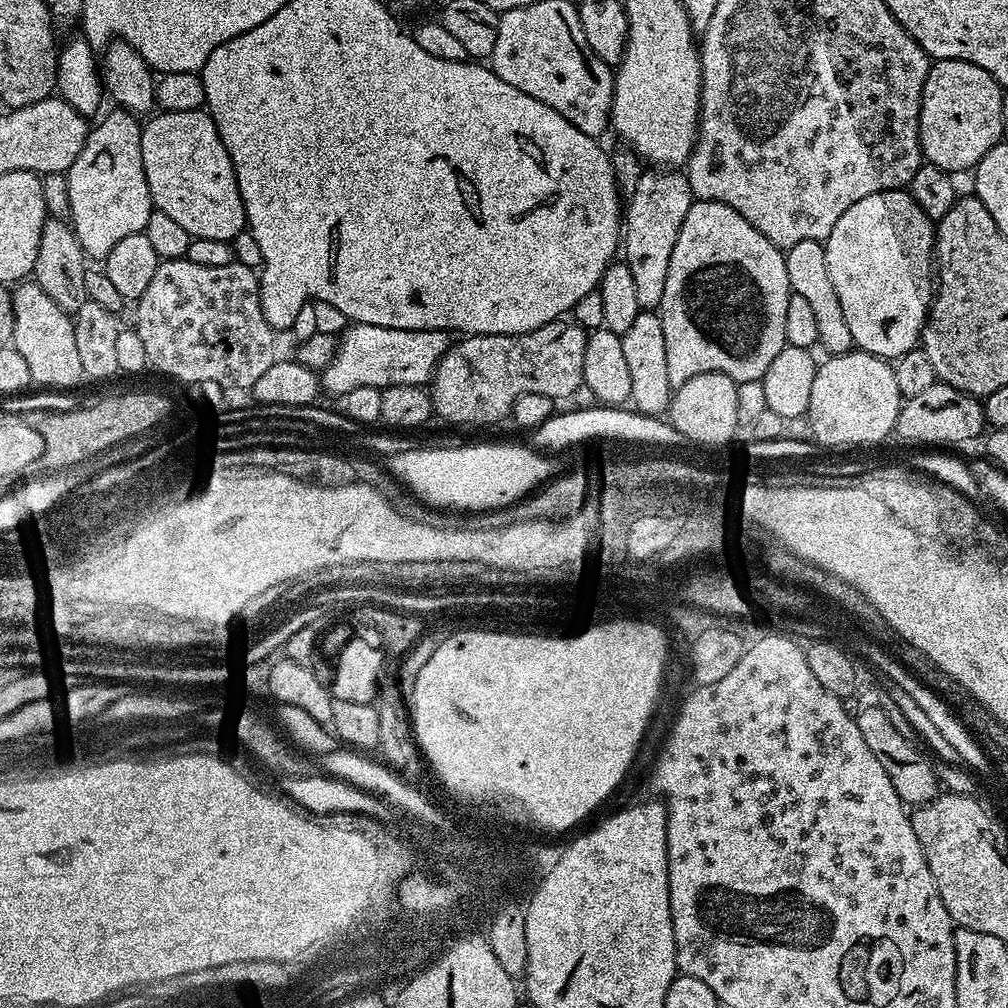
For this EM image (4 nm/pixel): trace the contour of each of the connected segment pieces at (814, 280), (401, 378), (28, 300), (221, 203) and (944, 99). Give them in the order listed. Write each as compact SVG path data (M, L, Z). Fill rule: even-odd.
M807 240L806 242L798 242L798 246L790 246L784 252L784 261L786 262L786 278L790 278L790 286L793 292L802 294L802 298L806 298L806 302L810 302L810 311L814 314L814 322L816 323L816 342L817 345L822 349L825 348L825 353L831 354L833 356L840 356L844 352L853 351L854 345L852 339L850 338L850 329L846 327L846 318L842 315L842 305L838 303L838 293L834 291L834 282L830 282L830 270L826 266L826 250L824 249L823 243L819 240Z
M353 323L338 340L336 357L322 370L322 388L340 397L358 386L386 389L399 384L427 385L436 372L436 363L447 354L450 336L430 330L394 330L386 326Z
M35 282L17 283L12 292L12 309L16 321L10 344L22 354L33 385L72 388L85 379L82 361L78 359L78 346L74 342L73 317L64 312L42 286Z
M204 108L157 111L151 118L143 121L140 133L142 170L146 170L146 186L150 186L155 211L174 218L174 222L178 222L178 226L182 226L182 230L186 230L192 238L218 238L230 242L239 232L245 231L244 203L238 190L234 166L218 134L218 126L214 126L214 118L208 111Z
M937 60L926 74L926 82L922 86L922 102L920 103L920 150L927 163L938 166L943 172L957 174L975 169L976 164L986 153L1001 143L1006 126L1002 122L1002 102L1005 93L989 72L982 66L974 66L965 60Z

